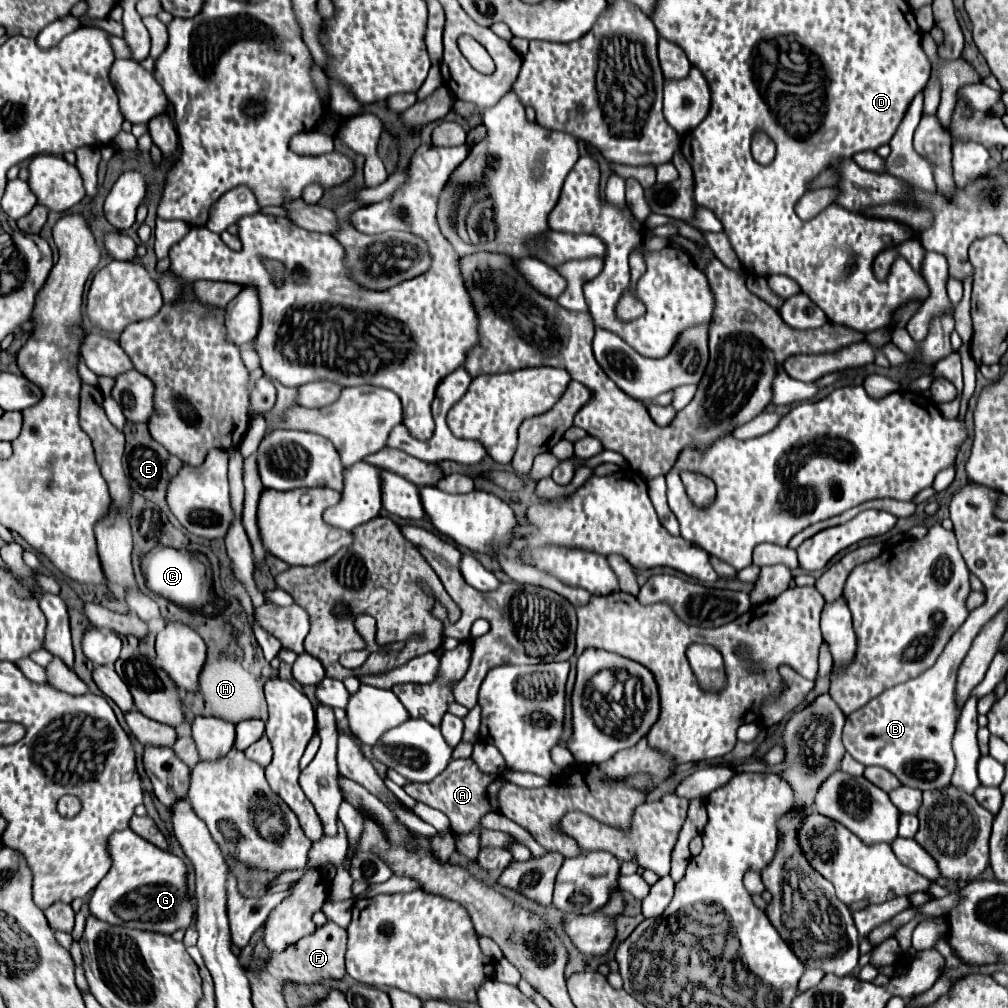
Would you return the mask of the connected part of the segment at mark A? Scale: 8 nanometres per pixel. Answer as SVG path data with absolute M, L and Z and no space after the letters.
M470 758L464 760L452 760L448 764L448 768L434 780L428 784L408 784L404 790L420 800L426 802L432 808L438 808L440 812L444 812L450 822L452 822L452 832L454 834L468 834L472 828L476 828L480 824L480 818L486 812L496 812L498 810L498 792L504 784L504 778L500 776L484 776L476 764Z

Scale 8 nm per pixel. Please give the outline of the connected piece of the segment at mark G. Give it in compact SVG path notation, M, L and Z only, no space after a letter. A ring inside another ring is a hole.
M130 828L108 838L108 854L112 856L112 868L88 900L92 916L114 926L160 934L190 926L194 910L186 892L186 864L178 856L152 846Z

